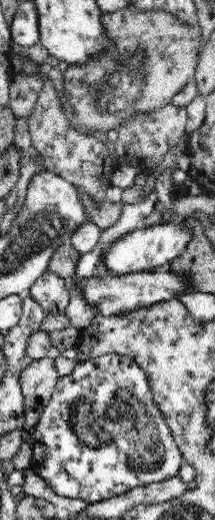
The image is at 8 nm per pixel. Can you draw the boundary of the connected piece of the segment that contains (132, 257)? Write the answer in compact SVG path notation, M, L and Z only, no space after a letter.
M168 222L147 228L129 231L119 237L104 251L102 265L110 276L128 275L130 273L152 272L156 267L170 263L182 255L186 243L190 241L190 228L184 222Z

